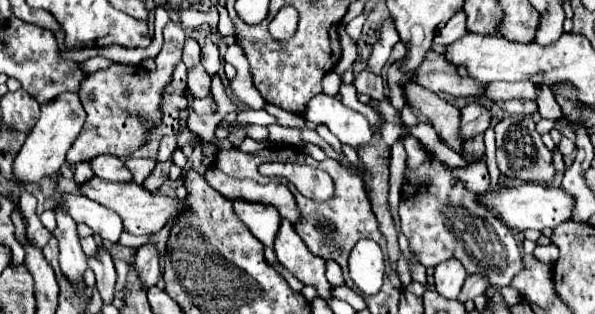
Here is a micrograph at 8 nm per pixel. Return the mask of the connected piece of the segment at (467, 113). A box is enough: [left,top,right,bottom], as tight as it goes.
[460,104,490,140]

